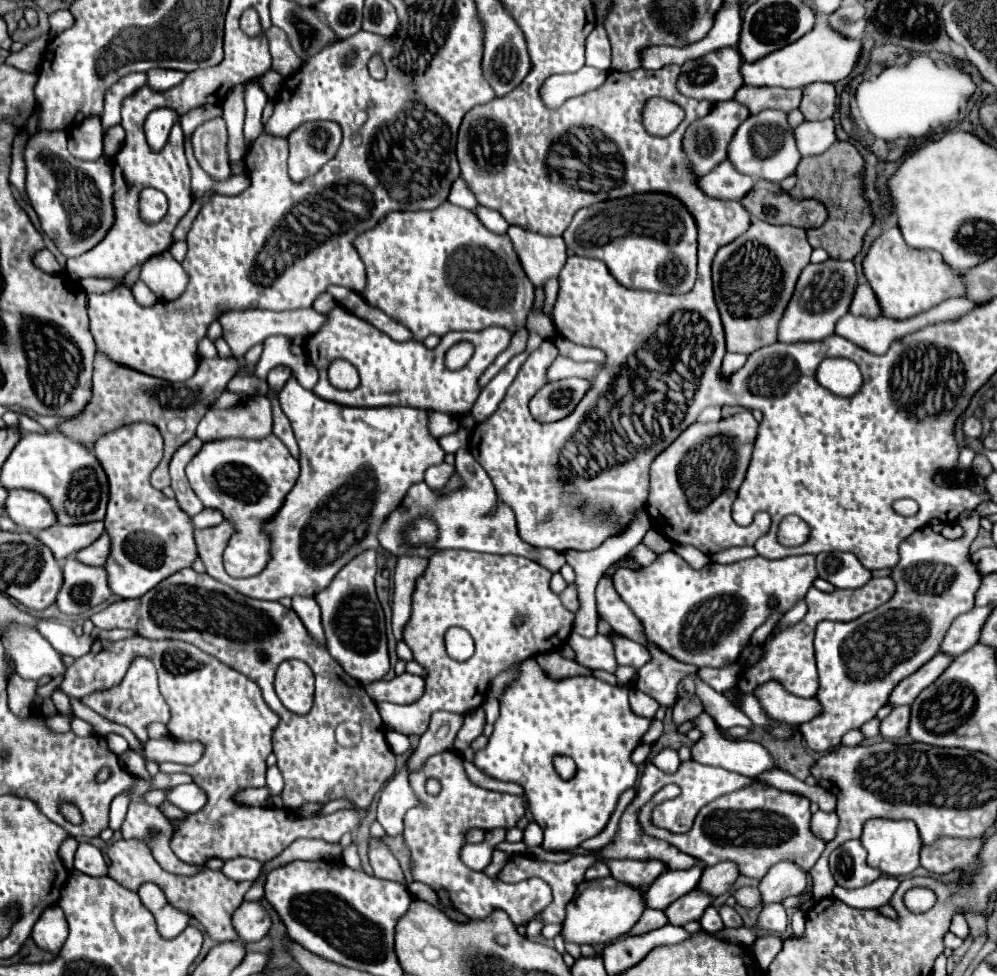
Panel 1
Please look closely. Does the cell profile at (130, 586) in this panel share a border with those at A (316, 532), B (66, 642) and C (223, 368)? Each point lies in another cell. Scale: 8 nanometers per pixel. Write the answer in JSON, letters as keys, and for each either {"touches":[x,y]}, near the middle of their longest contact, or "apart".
{"A":{"touches":[195,543]},"B":"apart","C":{"touches":[162,451]}}

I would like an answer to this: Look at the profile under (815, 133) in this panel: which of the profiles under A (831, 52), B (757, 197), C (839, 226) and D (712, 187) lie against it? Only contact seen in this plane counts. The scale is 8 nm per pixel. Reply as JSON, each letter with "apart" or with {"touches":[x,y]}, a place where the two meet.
{"A":"apart","B":"apart","C":{"touches":[820,153]},"D":"apart"}

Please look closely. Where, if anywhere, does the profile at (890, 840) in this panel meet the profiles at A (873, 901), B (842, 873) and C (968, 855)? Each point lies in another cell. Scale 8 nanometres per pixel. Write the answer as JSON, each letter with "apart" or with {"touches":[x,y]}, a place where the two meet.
{"A":{"touches":[891,876]},"B":{"touches":[866,858]},"C":{"touches":[918,856]}}

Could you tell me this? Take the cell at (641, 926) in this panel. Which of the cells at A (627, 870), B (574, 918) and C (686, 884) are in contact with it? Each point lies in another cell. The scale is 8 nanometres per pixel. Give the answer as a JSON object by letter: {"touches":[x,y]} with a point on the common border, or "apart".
{"A":"apart","B":{"touches":[635,922]},"C":{"touches":[654,909]}}

